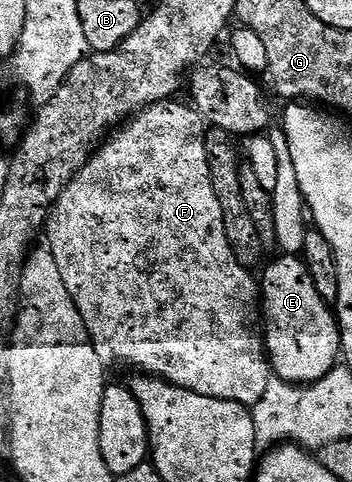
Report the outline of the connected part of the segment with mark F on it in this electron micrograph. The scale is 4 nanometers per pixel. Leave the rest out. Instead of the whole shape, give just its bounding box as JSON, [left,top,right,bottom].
[44,98,272,406]

